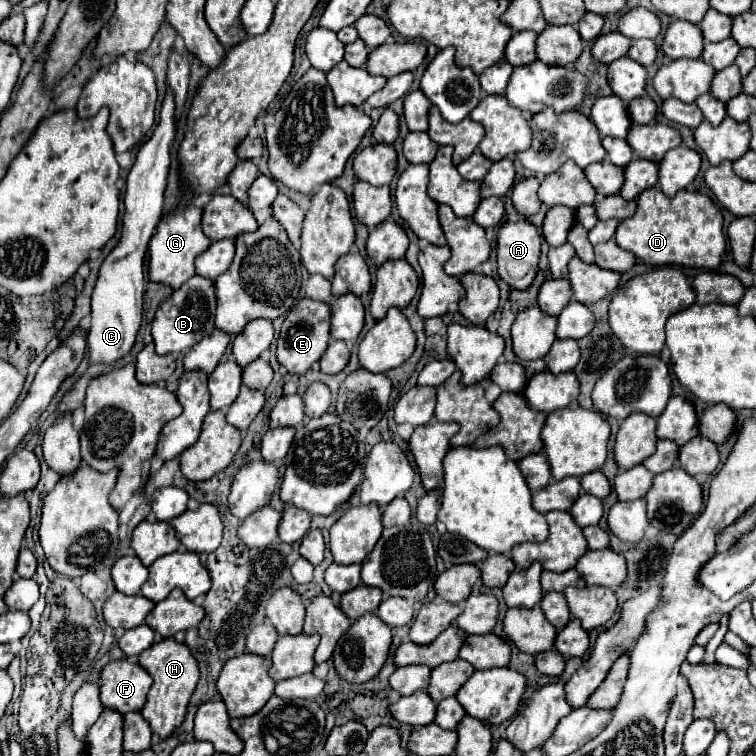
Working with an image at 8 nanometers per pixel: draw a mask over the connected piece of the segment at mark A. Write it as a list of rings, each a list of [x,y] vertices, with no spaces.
[[[527,222],[503,224],[497,234],[497,272],[511,288],[527,290],[537,276],[541,234]]]

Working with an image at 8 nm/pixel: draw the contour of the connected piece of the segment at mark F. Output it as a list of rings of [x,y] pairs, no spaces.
[[[113,660],[101,672],[101,702],[105,708],[119,710],[119,714],[143,710],[151,682],[151,676],[139,664]]]

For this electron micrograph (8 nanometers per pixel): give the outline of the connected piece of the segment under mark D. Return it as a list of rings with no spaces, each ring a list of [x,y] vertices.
[[[659,186],[639,194],[637,212],[619,222],[615,242],[649,266],[689,266],[701,270],[717,270],[727,250],[723,216],[711,198],[689,190],[669,198]]]

